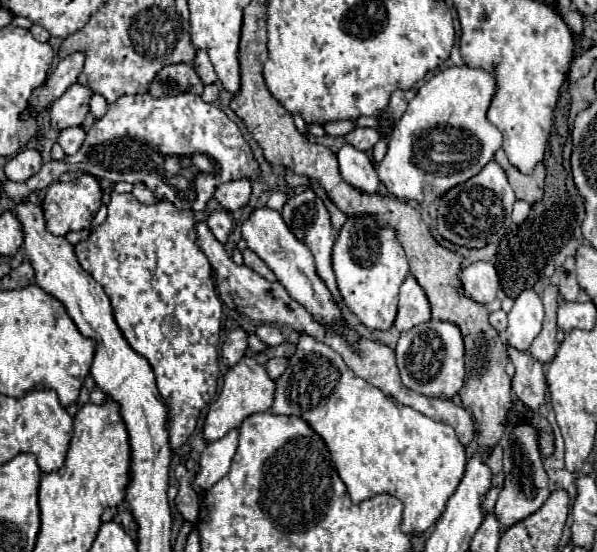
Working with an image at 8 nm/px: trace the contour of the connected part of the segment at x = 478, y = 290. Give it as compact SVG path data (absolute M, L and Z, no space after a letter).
M475 261L463 267L459 273L459 279L461 279L461 287L465 295L483 305L493 301L501 287L495 267L485 261Z

